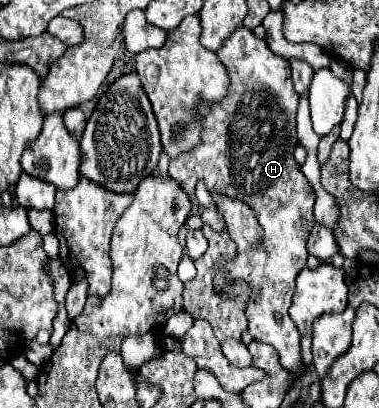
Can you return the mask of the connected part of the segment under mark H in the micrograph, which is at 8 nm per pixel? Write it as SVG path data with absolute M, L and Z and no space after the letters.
M245 26L233 32L221 46L221 52L217 52L217 58L229 72L229 92L221 102L197 108L197 116L203 118L201 144L171 160L169 176L181 184L181 188L185 186L189 196L195 194L195 184L203 180L207 188L217 188L217 192L253 208L263 236L259 244L223 264L213 276L213 288L223 296L227 286L247 282L251 300L245 308L245 316L251 336L271 344L279 352L281 366L293 372L301 368L301 346L299 330L287 310L291 306L297 272L305 268L305 242L315 224L315 194L293 158L297 146L295 114L299 94L289 80L289 62L273 54L265 40L257 38Z

